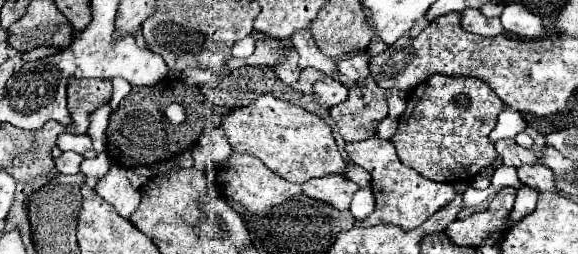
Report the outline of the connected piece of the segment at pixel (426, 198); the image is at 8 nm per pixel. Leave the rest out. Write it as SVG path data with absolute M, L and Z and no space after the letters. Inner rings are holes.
M371 136L371 138L361 140L361 142L349 142L345 146L345 150L357 166L365 168L373 176L371 188L375 194L375 212L369 218L365 218L359 226L395 224L395 226L401 226L405 230L411 230L411 228L417 228L433 212L437 212L439 208L443 208L445 204L449 204L457 196L453 184L433 182L429 178L423 178L413 168L403 166L389 140L383 140L379 136Z

